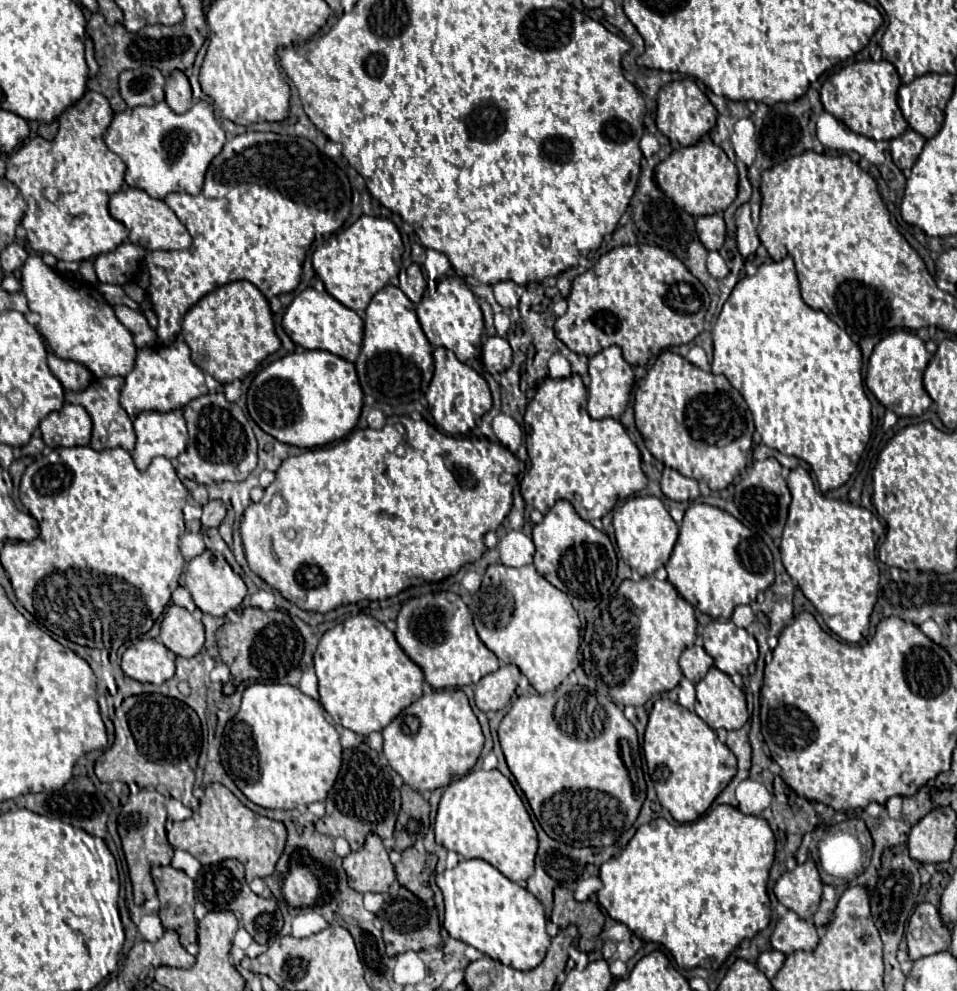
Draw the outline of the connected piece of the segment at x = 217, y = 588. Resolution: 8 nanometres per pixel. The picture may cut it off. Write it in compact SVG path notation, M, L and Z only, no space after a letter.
M204 550L200 556L188 562L184 582L186 582L188 592L194 598L194 604L204 614L210 614L210 616L224 616L228 610L236 610L246 596L246 584L240 578L240 574L236 574L230 568L230 564L224 560L222 554L212 552L212 550Z

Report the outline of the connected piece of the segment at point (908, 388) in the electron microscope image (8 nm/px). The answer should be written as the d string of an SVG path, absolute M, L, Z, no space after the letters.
M904 330L894 332L882 338L874 346L874 352L870 356L868 370L866 370L866 386L884 408L896 412L900 418L922 416L932 406L932 398L922 386L922 374L928 360L930 360L930 352L926 350L924 342L916 334L910 334Z

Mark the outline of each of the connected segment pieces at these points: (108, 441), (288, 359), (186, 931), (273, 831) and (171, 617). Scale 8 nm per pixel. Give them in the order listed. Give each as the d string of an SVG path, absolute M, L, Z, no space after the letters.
M112 376L112 378L94 380L84 390L78 390L78 392L68 390L66 392L66 402L84 406L88 410L92 422L94 422L92 442L90 442L90 446L94 450L104 450L104 448L124 448L128 452L134 450L136 434L134 434L134 428L132 428L132 420L128 418L126 410L120 406L120 388L122 388L122 384L124 384L124 378L122 376Z
M296 350L260 370L248 388L248 414L278 442L316 448L344 438L358 422L362 388L354 364L324 350Z
M172 866L152 868L160 900L160 920L166 930L176 930L182 946L196 942L194 880Z
M208 784L198 812L190 820L174 822L168 830L168 840L172 848L190 852L200 864L216 864L234 858L244 864L246 882L252 882L254 878L266 878L274 872L274 866L284 850L286 828L282 822L264 818L246 808L222 784Z
M170 606L160 624L160 640L176 656L196 656L204 646L204 626L186 608Z

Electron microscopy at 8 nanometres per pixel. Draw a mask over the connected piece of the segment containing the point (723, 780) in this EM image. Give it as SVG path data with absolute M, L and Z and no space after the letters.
M666 696L658 698L650 712L650 720L648 720L646 734L644 734L644 756L646 756L648 772L654 782L660 804L678 822L698 820L712 806L714 798L728 786L728 782L736 774L736 756L732 754L732 750L728 750L726 744L722 744L718 740L716 732L712 728L708 728L708 724L704 720L700 720L694 712L668 700Z

